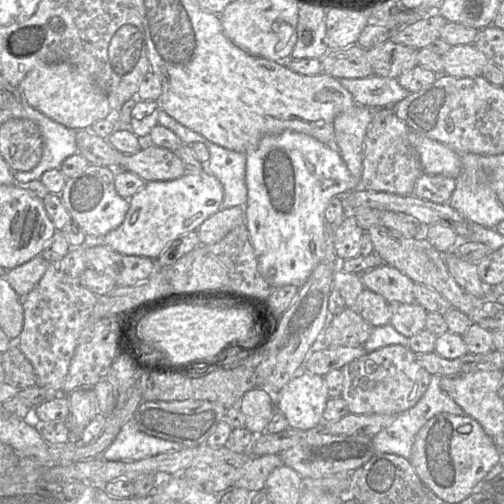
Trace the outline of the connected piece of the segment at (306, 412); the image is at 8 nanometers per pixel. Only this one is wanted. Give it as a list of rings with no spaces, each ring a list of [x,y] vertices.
[[[302,369],[274,395],[274,407],[283,412],[289,428],[306,431],[322,426],[329,398],[324,377]]]

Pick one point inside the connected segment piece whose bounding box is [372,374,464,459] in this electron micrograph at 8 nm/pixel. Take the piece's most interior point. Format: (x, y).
(397, 438)

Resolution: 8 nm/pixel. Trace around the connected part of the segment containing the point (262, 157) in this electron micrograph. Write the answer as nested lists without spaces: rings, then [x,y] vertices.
[[[290,130],[264,136],[246,154],[244,220],[258,270],[273,288],[301,287],[326,255],[325,211],[336,196],[360,186],[335,147]]]

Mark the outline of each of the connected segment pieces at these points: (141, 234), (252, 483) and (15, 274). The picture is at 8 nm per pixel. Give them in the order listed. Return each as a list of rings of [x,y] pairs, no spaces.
[[[207,169],[170,181],[146,182],[129,199],[129,209],[122,224],[104,236],[104,244],[123,255],[156,260],[170,243],[197,231],[205,220],[217,213],[223,197],[221,182]]]
[[[278,454],[252,456],[240,466],[242,477],[235,482],[234,486],[245,488],[249,492],[264,490],[268,475],[282,465],[284,463]]]
[[[38,255],[28,262],[7,270],[6,280],[23,300],[39,282],[48,264],[49,263],[41,255]]]

